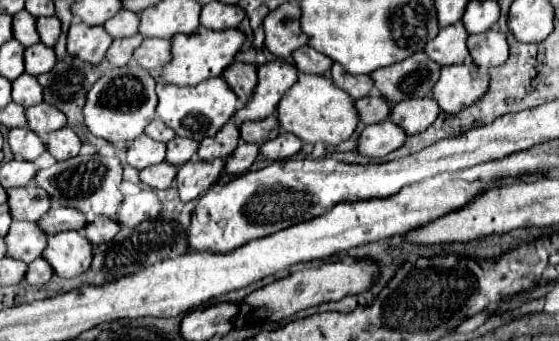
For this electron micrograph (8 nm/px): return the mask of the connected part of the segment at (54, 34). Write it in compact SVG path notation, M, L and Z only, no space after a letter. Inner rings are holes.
M48 16L48 18L38 18L36 20L36 26L38 26L38 34L40 34L40 40L46 44L46 46L56 46L58 42L58 36L60 36L60 20L56 16Z

